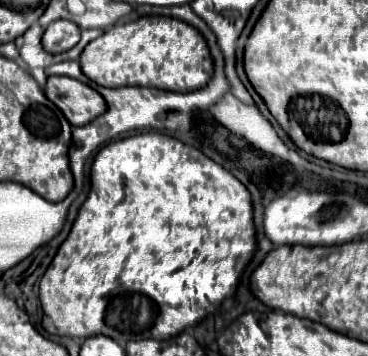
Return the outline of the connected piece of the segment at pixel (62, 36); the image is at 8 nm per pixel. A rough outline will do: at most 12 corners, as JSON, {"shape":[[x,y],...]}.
{"shape":[[55,21],[43,33],[47,53],[65,53],[79,43],[73,21]]}

